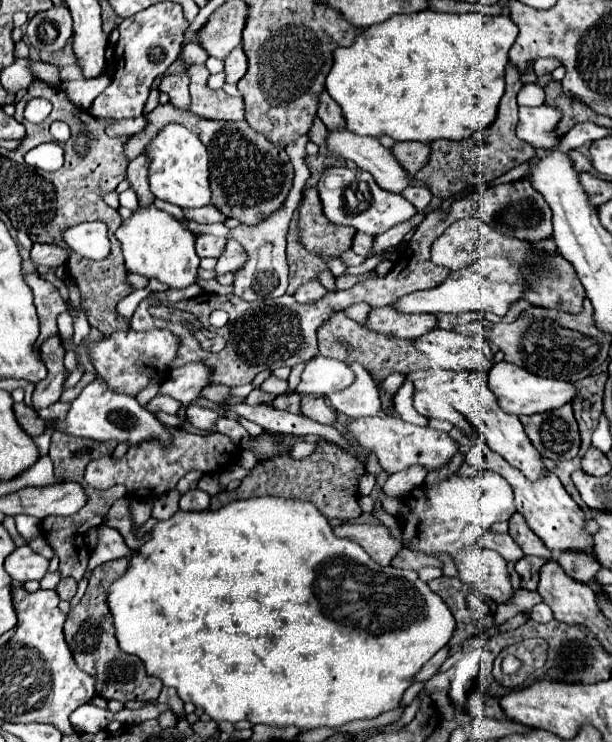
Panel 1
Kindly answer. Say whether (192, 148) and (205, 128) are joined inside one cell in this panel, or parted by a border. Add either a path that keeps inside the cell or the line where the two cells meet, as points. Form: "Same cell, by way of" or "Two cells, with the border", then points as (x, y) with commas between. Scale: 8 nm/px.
Two cells, with the border (187, 129), (193, 131), (193, 133), (196, 133), (201, 138), (209, 154), (212, 206)

